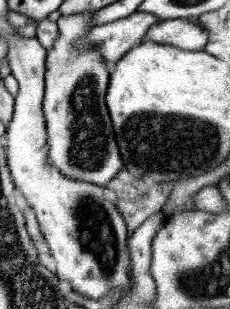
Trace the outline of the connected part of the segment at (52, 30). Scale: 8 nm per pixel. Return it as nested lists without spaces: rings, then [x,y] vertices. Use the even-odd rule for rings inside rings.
[[[37,20],[37,40],[43,48],[51,48],[53,40],[57,38],[57,24],[43,24],[43,20]]]

